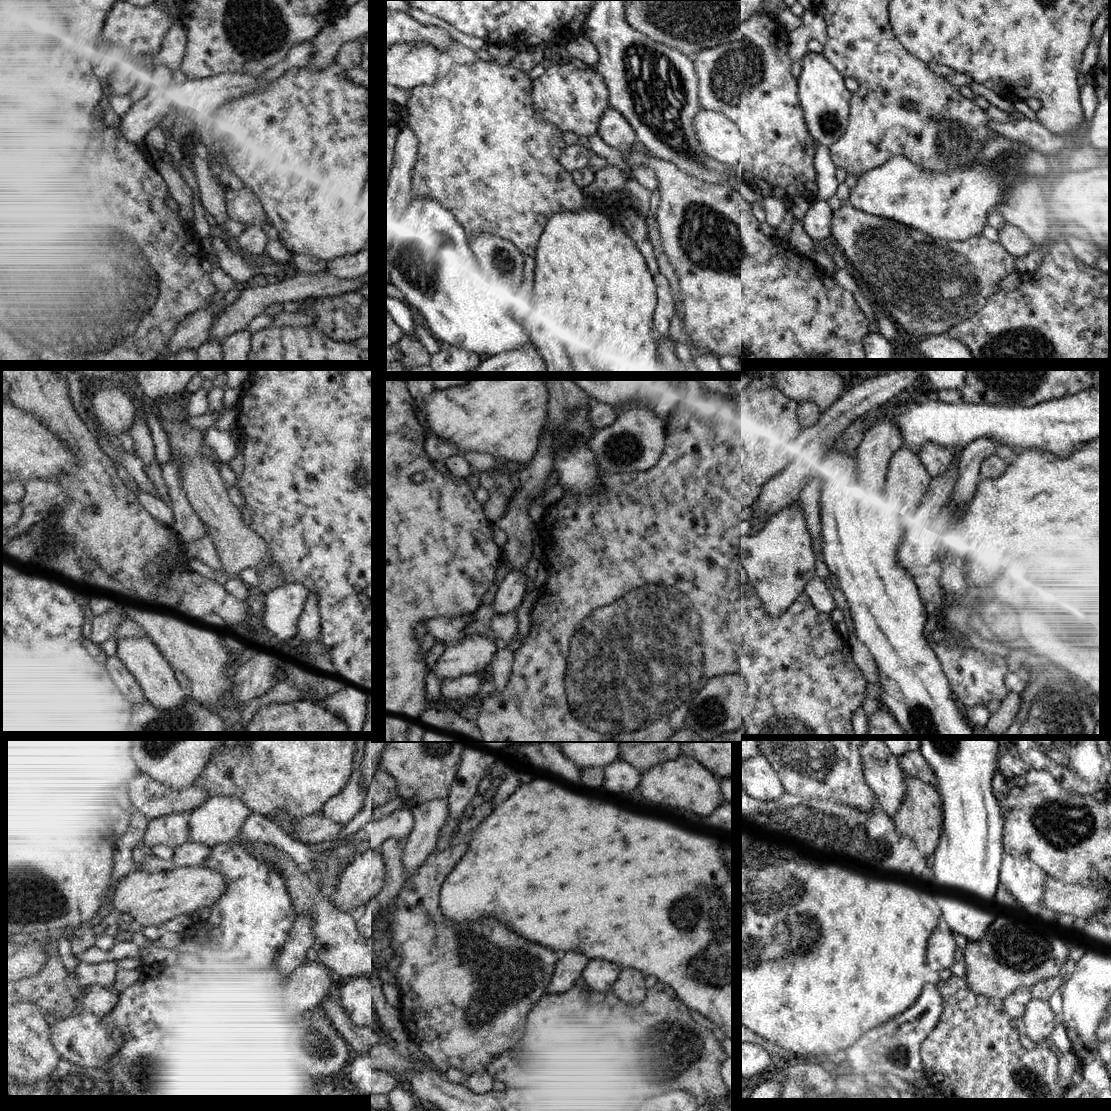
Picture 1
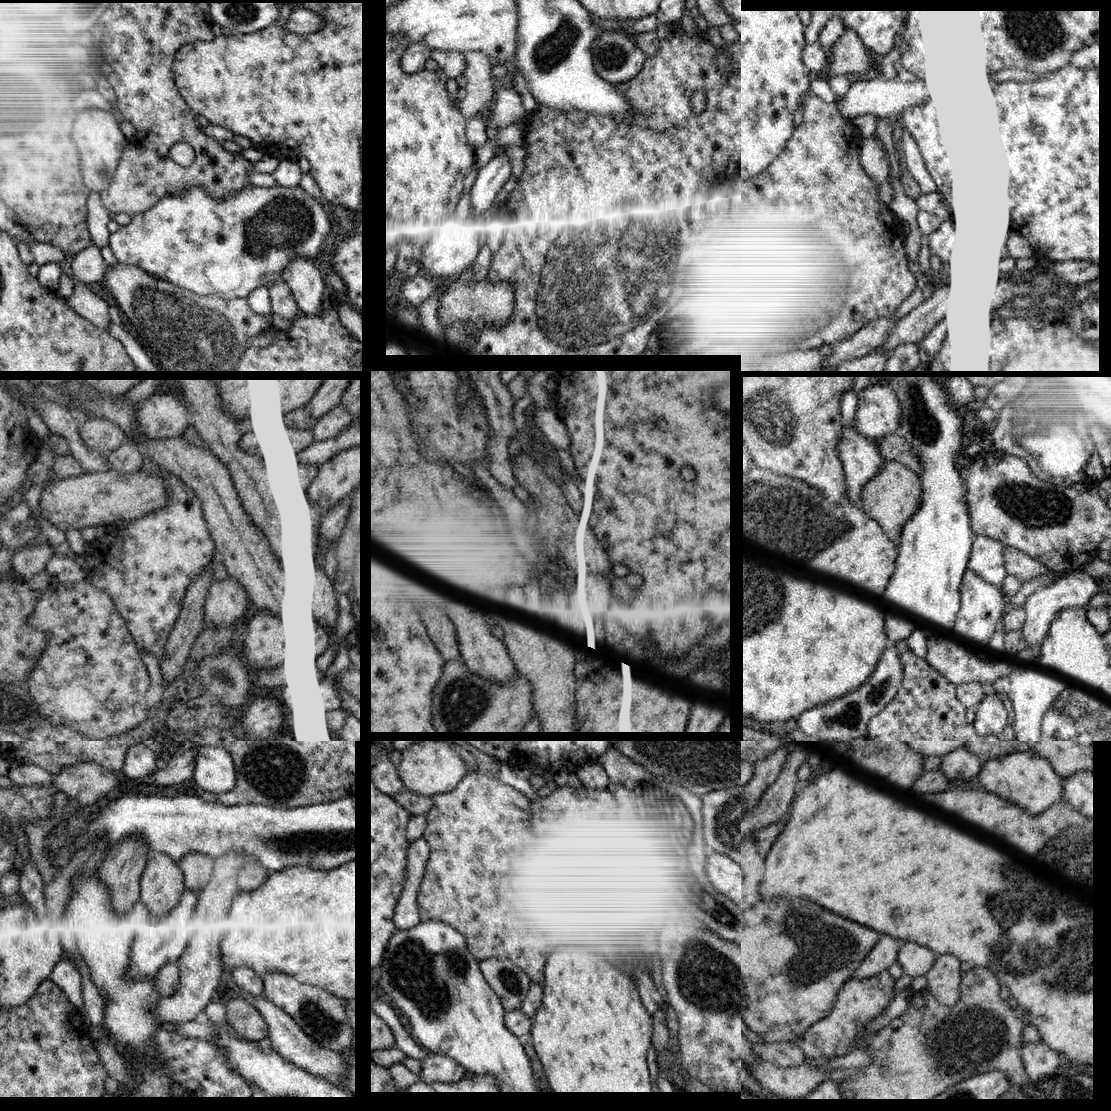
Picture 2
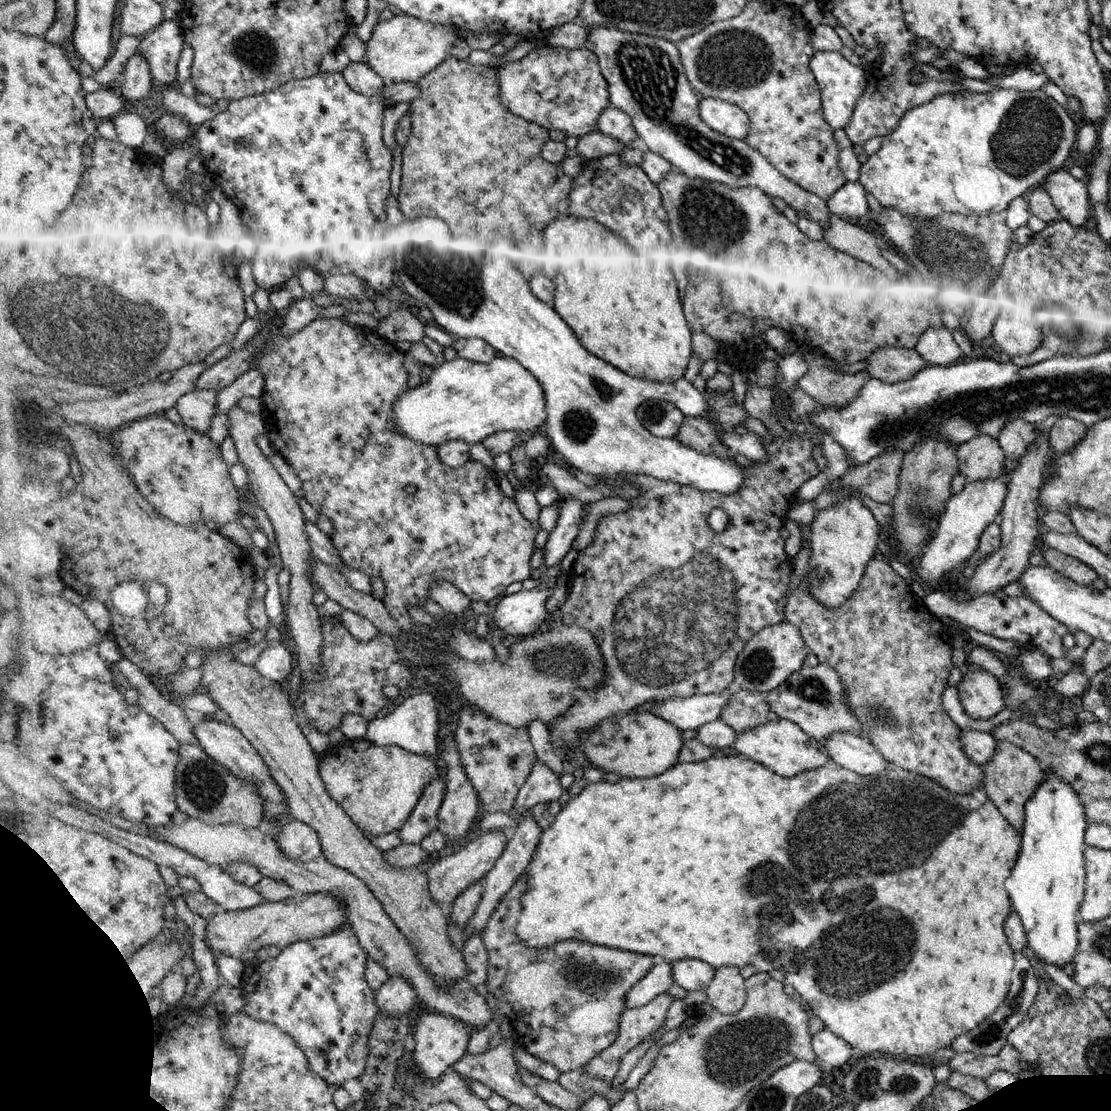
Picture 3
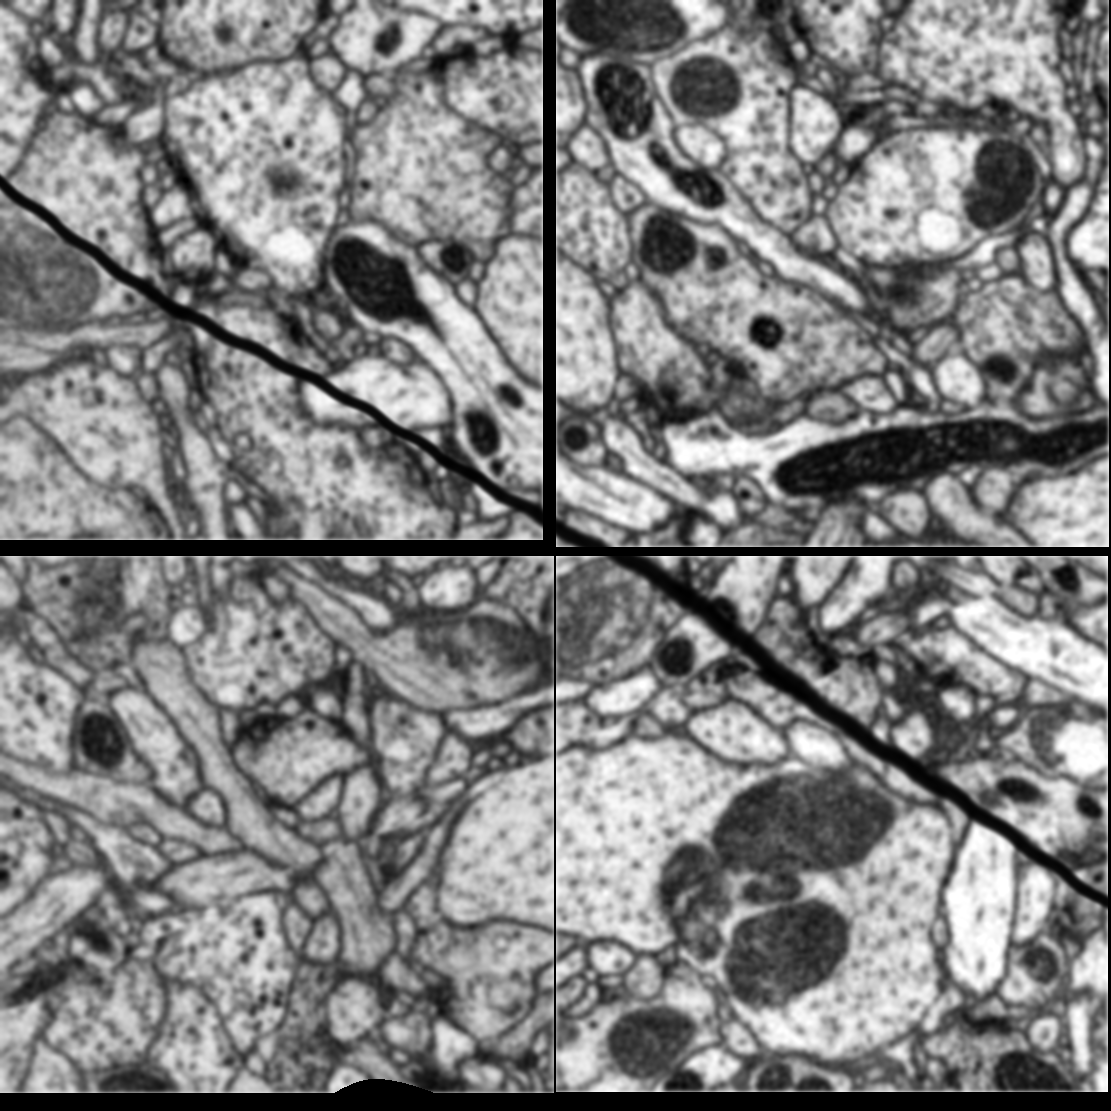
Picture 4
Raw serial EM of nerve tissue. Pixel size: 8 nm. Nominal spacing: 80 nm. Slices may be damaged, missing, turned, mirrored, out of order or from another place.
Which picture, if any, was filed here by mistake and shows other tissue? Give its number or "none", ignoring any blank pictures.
none

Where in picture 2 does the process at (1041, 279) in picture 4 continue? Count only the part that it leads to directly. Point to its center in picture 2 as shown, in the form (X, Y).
(306, 280)

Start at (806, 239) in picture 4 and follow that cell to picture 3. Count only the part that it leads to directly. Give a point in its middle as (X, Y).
(852, 201)

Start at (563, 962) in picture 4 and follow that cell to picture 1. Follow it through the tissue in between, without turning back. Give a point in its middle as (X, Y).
(570, 970)

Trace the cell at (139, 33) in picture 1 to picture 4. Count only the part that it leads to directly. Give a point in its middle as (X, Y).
(143, 33)

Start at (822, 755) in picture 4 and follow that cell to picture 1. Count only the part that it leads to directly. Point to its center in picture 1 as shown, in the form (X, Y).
(757, 777)

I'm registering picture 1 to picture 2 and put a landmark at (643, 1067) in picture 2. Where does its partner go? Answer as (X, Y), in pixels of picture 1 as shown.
(646, 335)

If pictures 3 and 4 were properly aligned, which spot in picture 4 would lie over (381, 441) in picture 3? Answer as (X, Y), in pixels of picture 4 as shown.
(311, 410)

